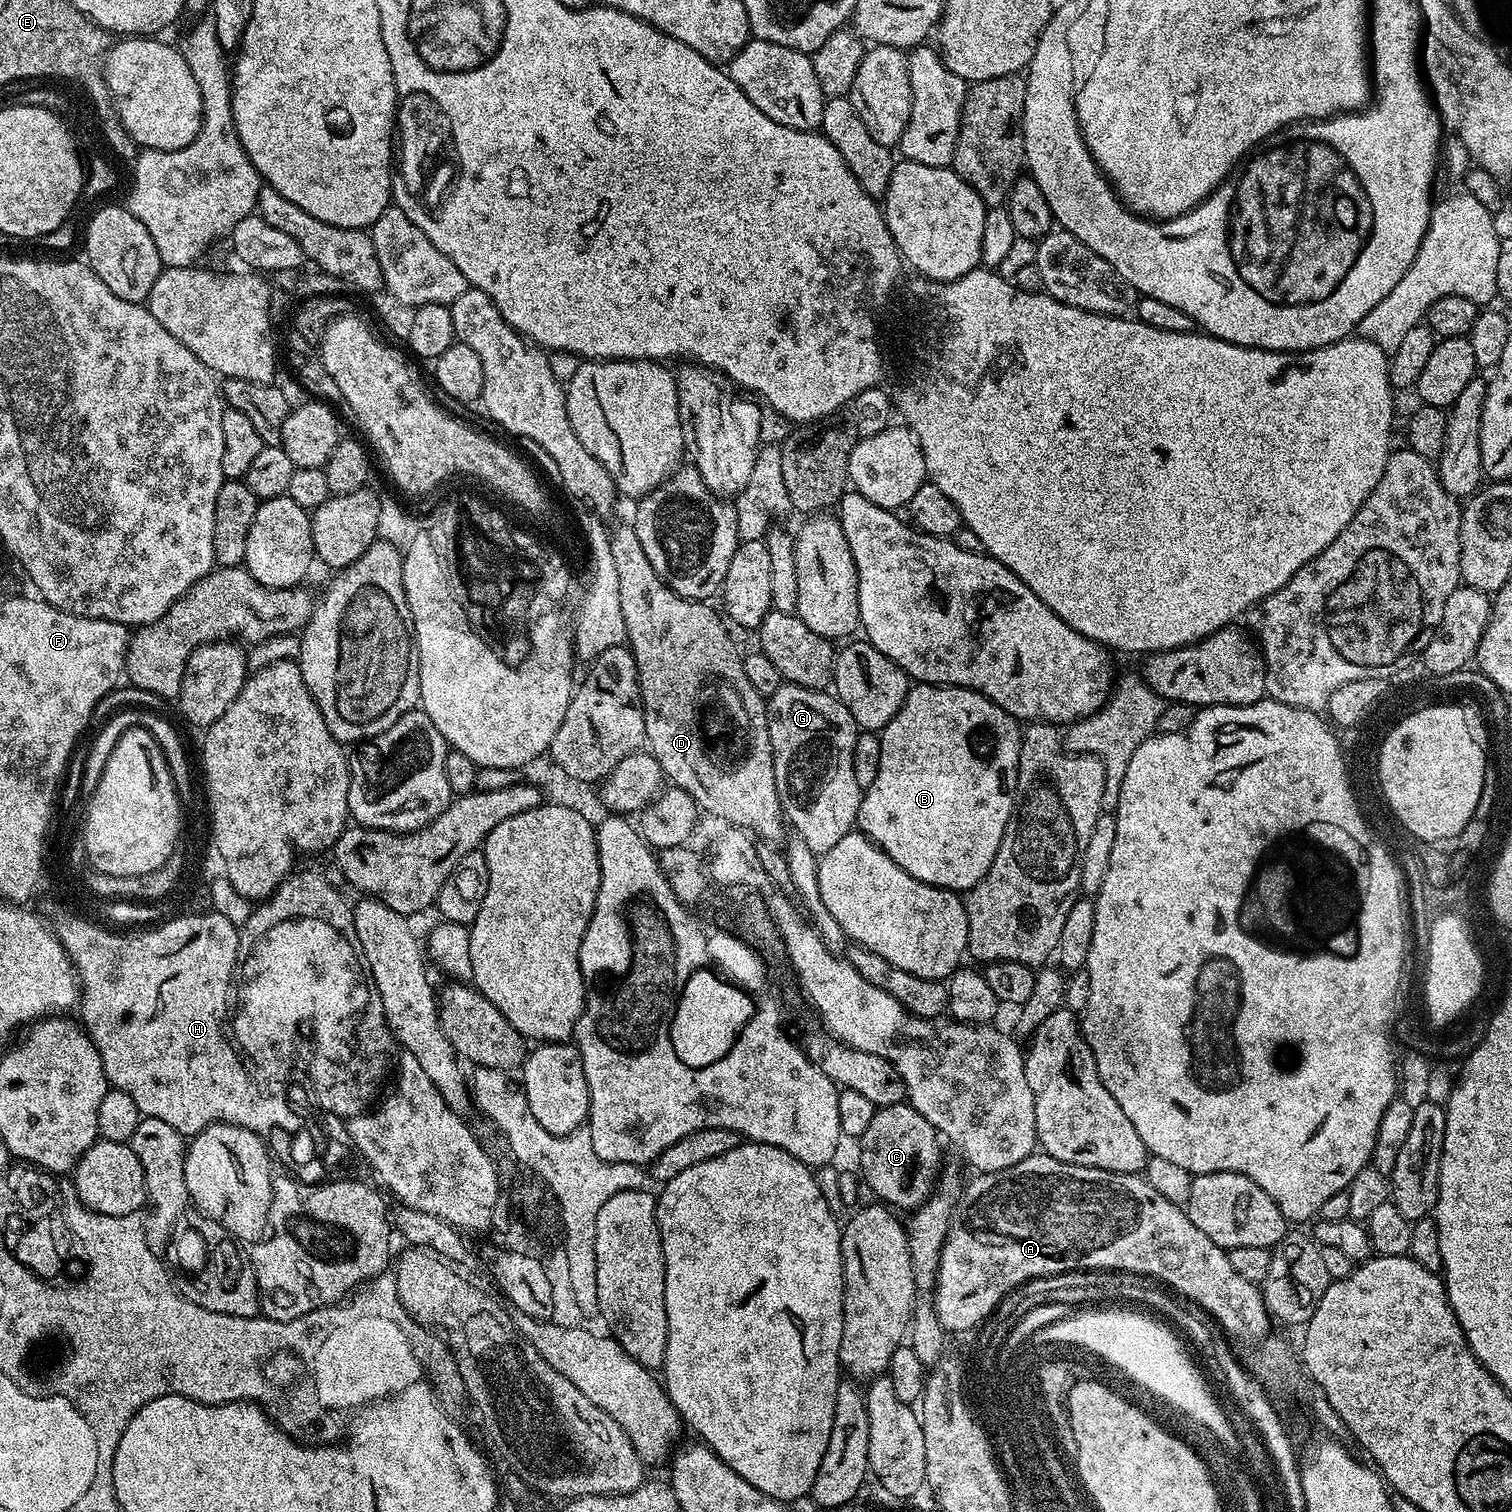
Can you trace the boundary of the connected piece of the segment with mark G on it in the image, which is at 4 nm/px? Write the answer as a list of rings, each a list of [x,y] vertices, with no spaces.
[[[781,683],[780,688],[767,701],[768,706],[768,729],[770,730],[770,746],[772,747],[772,757],[774,758],[774,778],[776,779],[776,789],[780,795],[780,806],[784,810],[787,823],[795,835],[810,846],[810,850],[817,854],[822,854],[826,850],[831,850],[840,839],[846,838],[848,832],[857,827],[856,815],[860,809],[860,798],[862,789],[854,778],[854,742],[858,725],[856,719],[850,714],[850,710],[831,691],[817,690],[815,688],[803,688],[797,684]]]

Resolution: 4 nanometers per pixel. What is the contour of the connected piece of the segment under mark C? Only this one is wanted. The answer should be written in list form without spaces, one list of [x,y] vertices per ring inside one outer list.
[[[895,1104],[877,1108],[866,1134],[858,1137],[860,1144],[859,1175],[870,1184],[877,1201],[893,1209],[915,1210],[928,1201],[942,1172],[940,1164],[941,1137],[936,1128],[918,1114],[911,1104]]]

